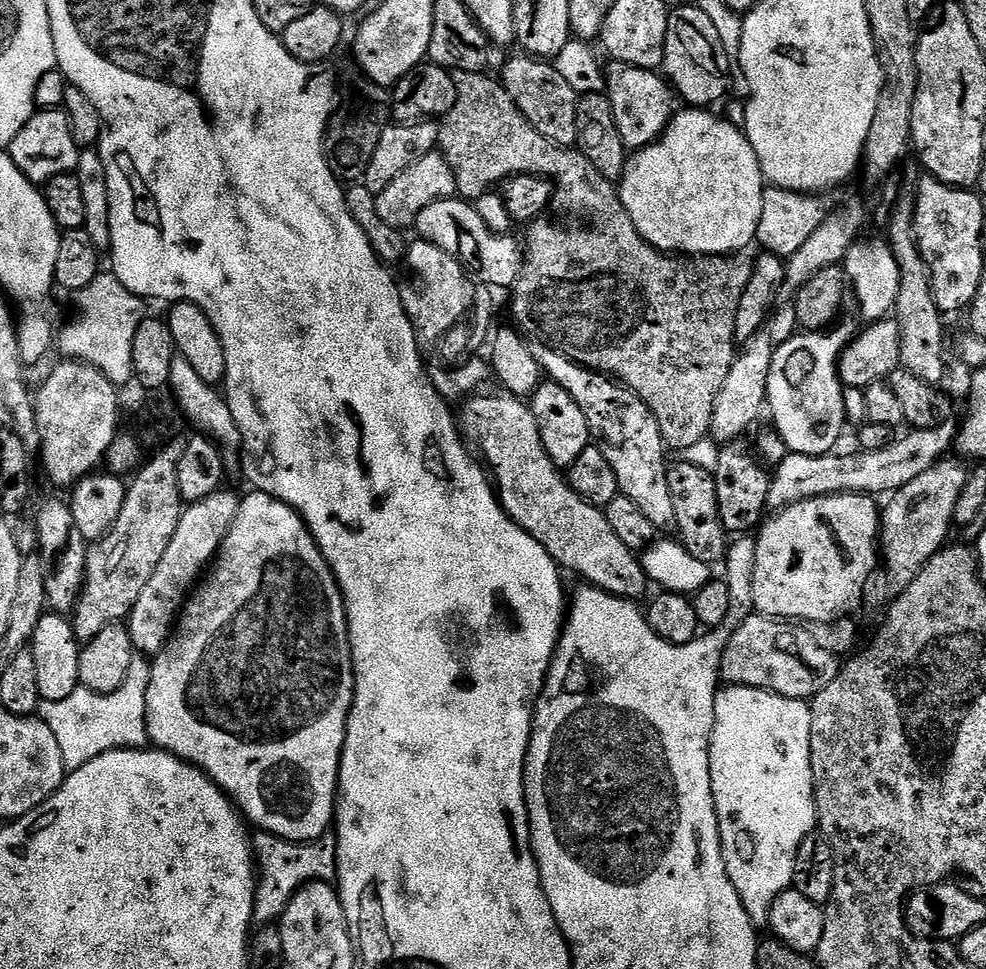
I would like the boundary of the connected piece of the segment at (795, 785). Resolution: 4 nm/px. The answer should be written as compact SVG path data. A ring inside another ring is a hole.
M724 686L714 702L714 730L710 746L710 782L720 827L720 845L724 851L726 874L746 906L752 923L768 924L772 903L792 888L794 858L798 846L817 827L816 799L810 766L811 707L805 701L791 700L766 690Z

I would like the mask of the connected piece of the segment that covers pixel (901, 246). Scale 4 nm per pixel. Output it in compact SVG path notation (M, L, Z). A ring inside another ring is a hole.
M911 191L899 193L888 224L886 239L892 247L900 271L900 289L894 309L894 318L900 323L900 367L918 374L927 384L943 385L944 380L944 320L934 302L932 279L926 262L918 250L912 219L916 213L916 198Z

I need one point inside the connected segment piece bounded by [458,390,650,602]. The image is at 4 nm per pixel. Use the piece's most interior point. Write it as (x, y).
(532, 491)

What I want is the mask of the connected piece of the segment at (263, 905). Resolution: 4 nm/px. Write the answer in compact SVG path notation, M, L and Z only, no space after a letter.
M260 832L257 837L257 840L255 837L251 841L254 863L260 875L256 881L252 919L257 925L268 926L284 915L286 906L299 888L303 888L305 884L335 881L336 838L335 835L325 834L318 840L293 842L271 836L268 832Z

